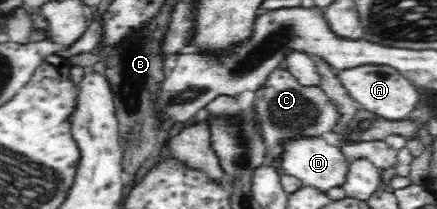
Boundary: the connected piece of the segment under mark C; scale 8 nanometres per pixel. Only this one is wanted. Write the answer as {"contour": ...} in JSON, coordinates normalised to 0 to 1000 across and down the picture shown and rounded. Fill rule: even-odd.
{"contour":[[[641,321],[627,325],[609,373],[609,392],[586,421],[586,469],[577,498],[577,545],[586,560],[586,632],[595,636],[604,679],[604,746],[625,766],[648,746],[659,679],[684,675],[686,660],[732,660],[737,641],[751,656],[762,646],[762,622],[783,565],[783,526],[760,488],[760,474],[730,411],[691,411],[666,344]]]}

